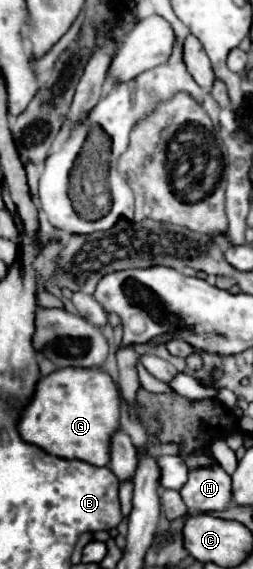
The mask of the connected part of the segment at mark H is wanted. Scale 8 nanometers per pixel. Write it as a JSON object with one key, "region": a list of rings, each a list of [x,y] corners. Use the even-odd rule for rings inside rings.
{"region":[[[199,466],[189,472],[187,484],[181,488],[183,502],[189,510],[221,512],[233,504],[231,476],[219,466]]]}

